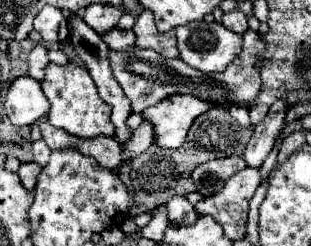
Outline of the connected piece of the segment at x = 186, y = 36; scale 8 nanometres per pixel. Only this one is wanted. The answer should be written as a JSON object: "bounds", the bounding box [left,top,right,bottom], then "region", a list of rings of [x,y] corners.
{"bounds":[177,21,243,75],"region":[[[193,21],[177,29],[177,47],[179,57],[189,67],[213,75],[221,73],[241,53],[243,39],[221,23]]]}

